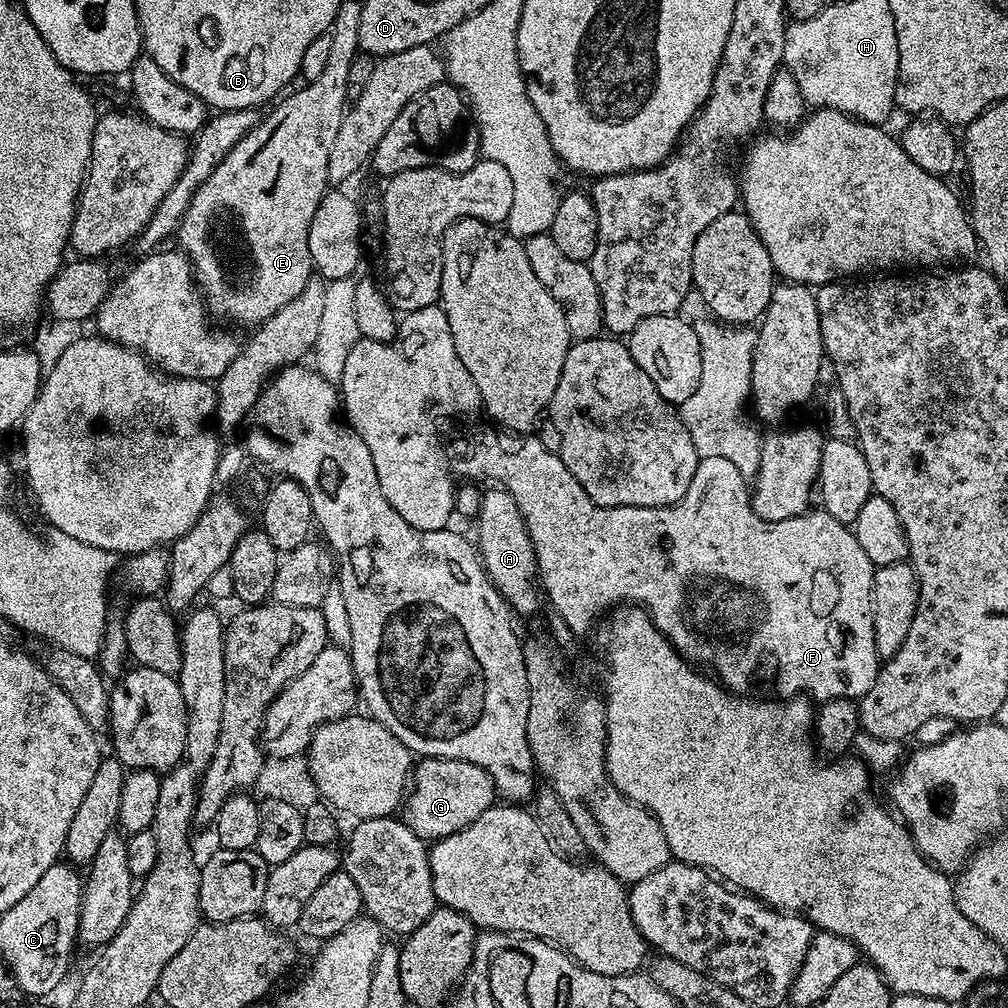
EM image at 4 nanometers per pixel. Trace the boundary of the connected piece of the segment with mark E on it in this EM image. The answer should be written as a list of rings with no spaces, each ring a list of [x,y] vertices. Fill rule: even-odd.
[[[340,3],[330,29],[330,59],[326,61],[322,74],[307,81],[303,85],[305,88],[297,92],[289,91],[283,99],[267,109],[269,112],[265,116],[263,113],[257,119],[255,126],[198,185],[186,206],[184,217],[180,219],[180,225],[176,227],[174,240],[180,243],[177,244],[179,251],[188,257],[205,309],[215,319],[217,316],[220,320],[233,320],[236,324],[249,326],[261,324],[270,318],[270,314],[282,310],[290,298],[295,298],[314,275],[308,241],[310,222],[314,222],[314,210],[318,210],[318,202],[322,202],[324,193],[330,188],[326,165],[330,162],[330,146],[338,135],[338,126],[342,126],[342,118],[350,100],[350,62],[360,52],[358,18],[362,18],[359,3]]]

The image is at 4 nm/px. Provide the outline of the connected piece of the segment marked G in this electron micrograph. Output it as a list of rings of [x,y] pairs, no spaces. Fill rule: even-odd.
[[[441,756],[421,759],[412,769],[410,787],[402,805],[404,824],[425,842],[435,842],[470,826],[487,808],[497,803],[498,793],[485,768]]]

